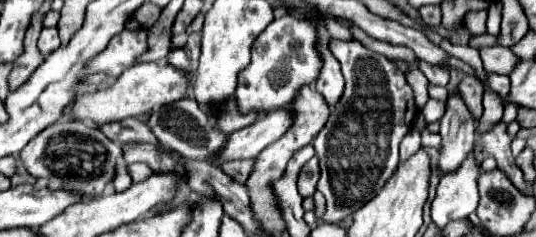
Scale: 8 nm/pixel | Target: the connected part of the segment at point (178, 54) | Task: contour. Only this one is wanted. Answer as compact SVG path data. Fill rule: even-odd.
M172 46L170 52L168 52L168 56L166 56L166 60L168 60L170 66L186 72L186 76L192 78L192 64L190 64L190 60L188 60L188 56L186 56L186 52L182 48Z

